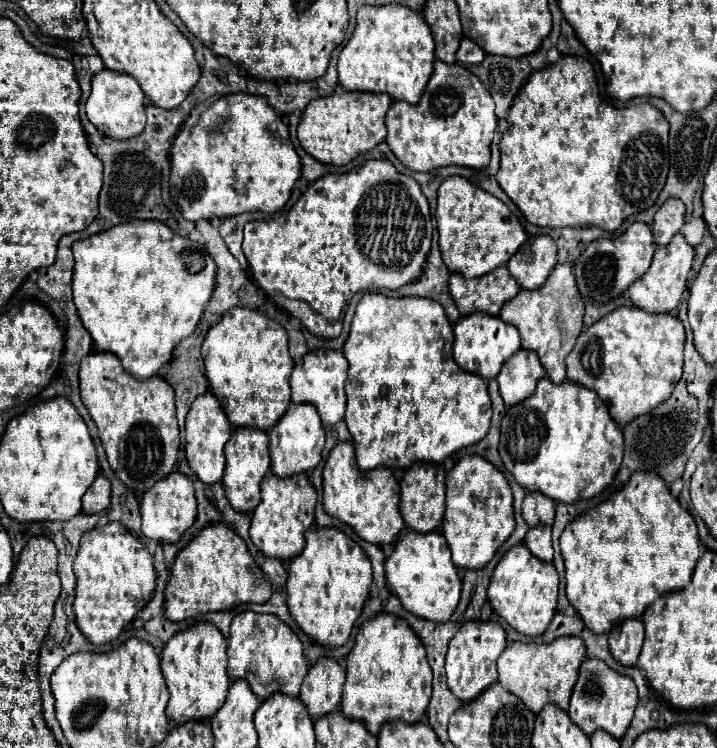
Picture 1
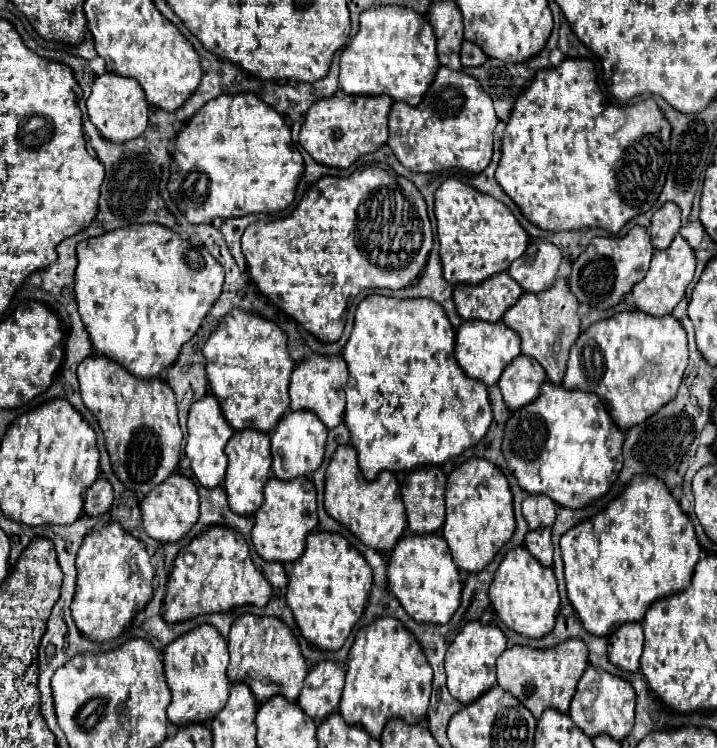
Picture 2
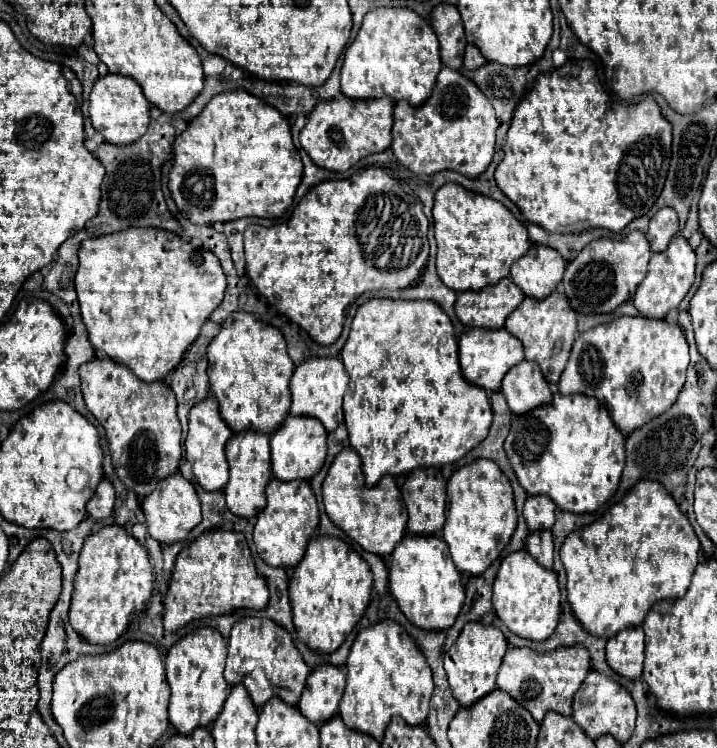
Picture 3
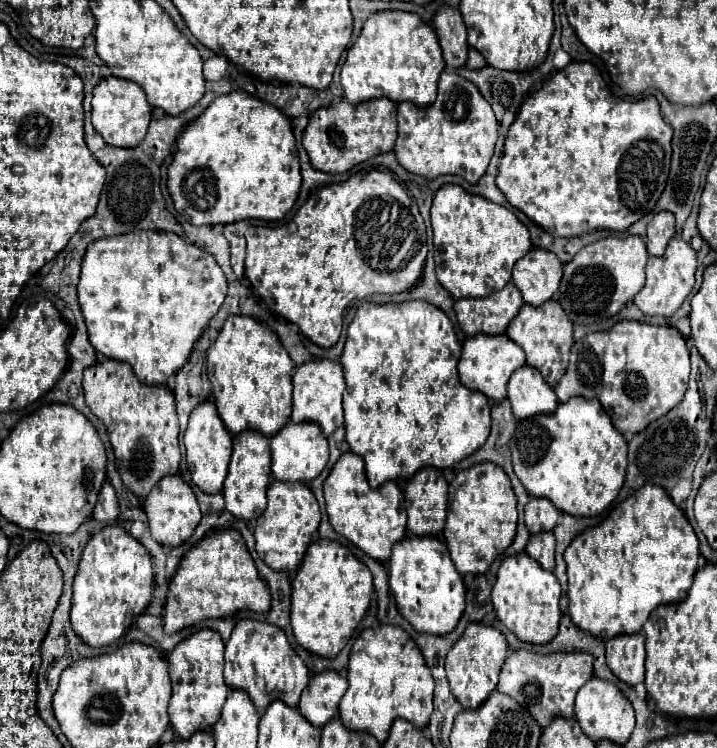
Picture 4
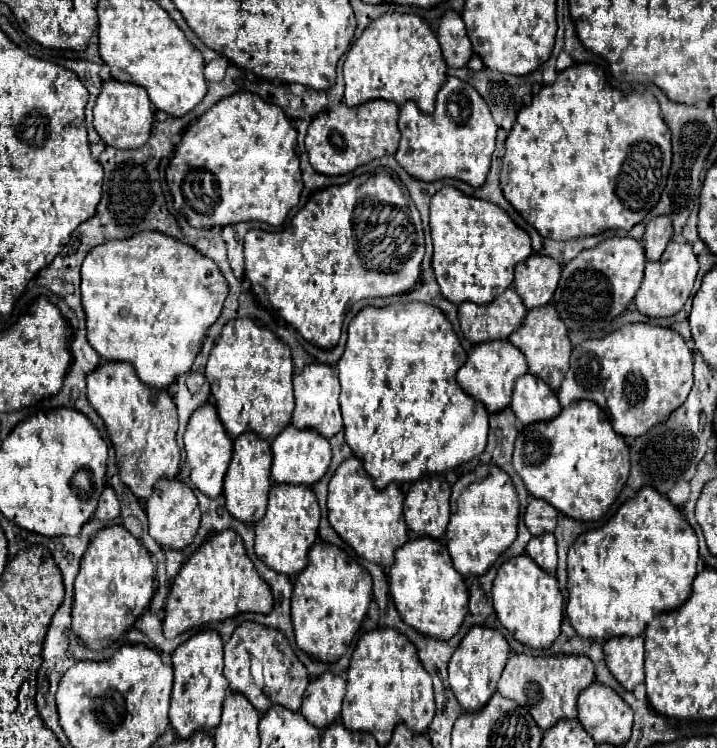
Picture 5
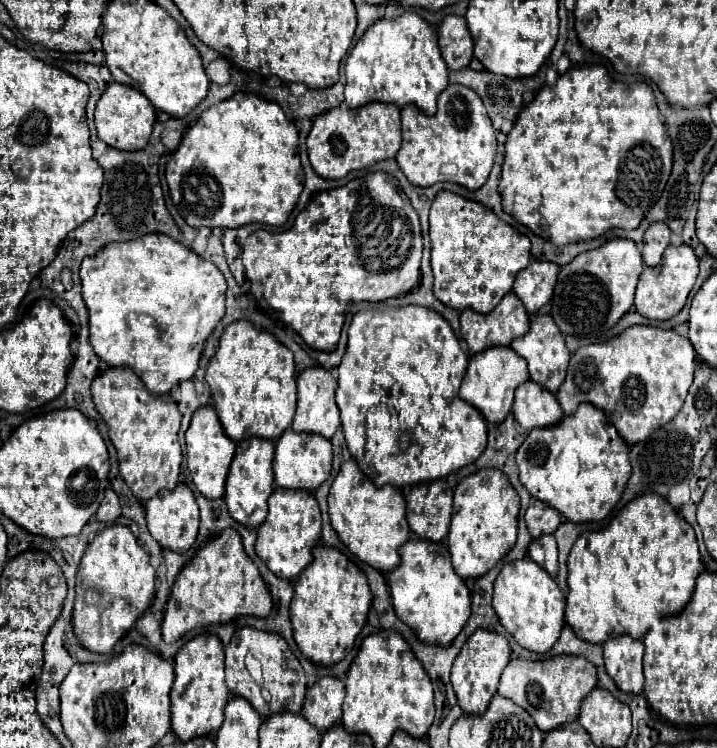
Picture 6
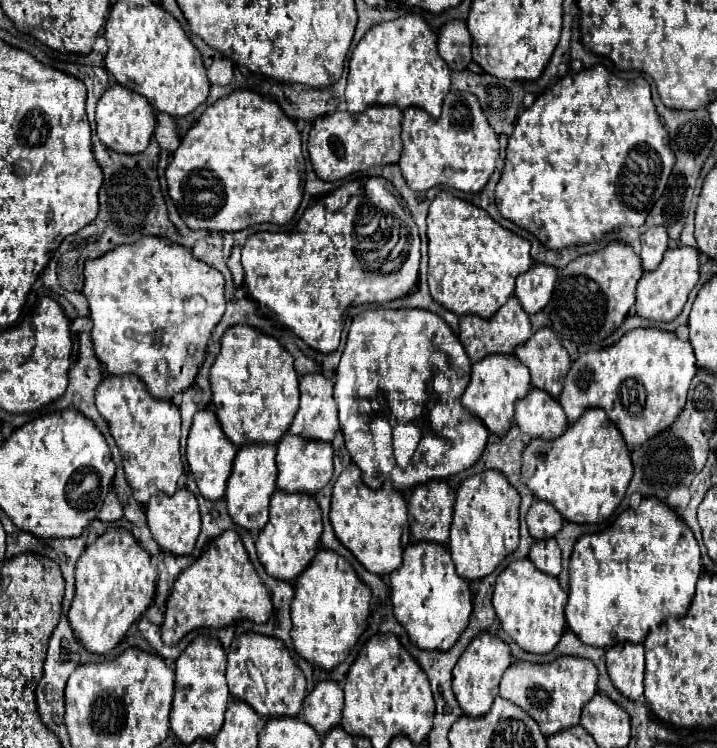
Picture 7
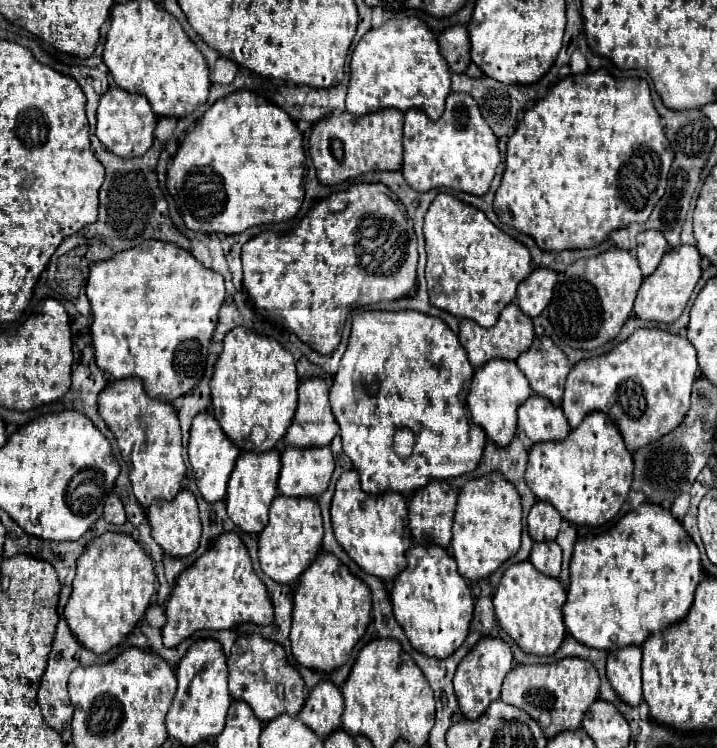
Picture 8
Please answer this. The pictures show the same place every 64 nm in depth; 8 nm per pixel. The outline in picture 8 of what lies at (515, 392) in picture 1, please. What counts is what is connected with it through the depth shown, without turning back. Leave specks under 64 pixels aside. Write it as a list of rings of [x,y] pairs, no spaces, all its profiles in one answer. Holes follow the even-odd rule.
[[[532,394],[518,408],[518,428],[524,430],[532,442],[556,442],[566,438],[570,432],[562,408],[538,394]]]

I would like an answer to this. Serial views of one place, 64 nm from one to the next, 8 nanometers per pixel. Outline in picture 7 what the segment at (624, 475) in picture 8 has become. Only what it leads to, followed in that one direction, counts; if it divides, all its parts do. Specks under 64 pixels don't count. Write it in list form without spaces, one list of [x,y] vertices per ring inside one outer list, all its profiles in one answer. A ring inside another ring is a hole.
[[[586,408],[584,414],[568,424],[566,432],[554,440],[544,438],[532,438],[530,444],[526,444],[522,452],[522,474],[520,480],[526,484],[526,488],[538,498],[552,504],[568,522],[576,524],[600,524],[604,522],[616,506],[622,502],[628,482],[632,478],[632,462],[630,462],[630,450],[626,442],[622,440],[622,434],[614,424],[610,424],[606,412],[602,408]]]

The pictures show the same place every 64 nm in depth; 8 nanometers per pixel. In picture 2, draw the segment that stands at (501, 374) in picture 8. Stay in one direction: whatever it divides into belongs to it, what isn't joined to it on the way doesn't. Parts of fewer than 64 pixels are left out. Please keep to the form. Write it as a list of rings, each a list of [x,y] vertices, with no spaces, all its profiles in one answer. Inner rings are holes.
[[[466,320],[460,324],[456,332],[456,360],[460,368],[470,376],[482,380],[486,386],[498,382],[506,364],[510,364],[520,354],[520,336],[514,336],[514,330],[506,328],[502,320],[498,322],[482,322],[482,320]]]

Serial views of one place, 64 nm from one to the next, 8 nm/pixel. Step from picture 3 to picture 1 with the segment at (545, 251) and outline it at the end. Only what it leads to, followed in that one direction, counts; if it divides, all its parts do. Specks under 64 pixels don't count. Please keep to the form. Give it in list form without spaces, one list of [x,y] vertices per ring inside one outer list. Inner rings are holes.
[[[530,236],[522,248],[510,258],[508,270],[522,288],[534,290],[542,286],[556,264],[556,244],[550,236]]]

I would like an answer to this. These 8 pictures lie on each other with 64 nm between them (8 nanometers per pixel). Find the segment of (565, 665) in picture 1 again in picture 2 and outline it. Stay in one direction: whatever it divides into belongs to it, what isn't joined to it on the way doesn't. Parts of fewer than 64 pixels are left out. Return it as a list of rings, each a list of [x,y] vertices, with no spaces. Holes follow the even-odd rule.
[[[570,638],[552,648],[530,648],[530,646],[512,646],[502,652],[496,662],[498,670],[498,686],[506,688],[512,696],[516,696],[536,718],[544,712],[544,708],[556,708],[560,712],[568,712],[570,700],[576,692],[576,684],[586,670],[588,664],[588,648],[582,640]]]

